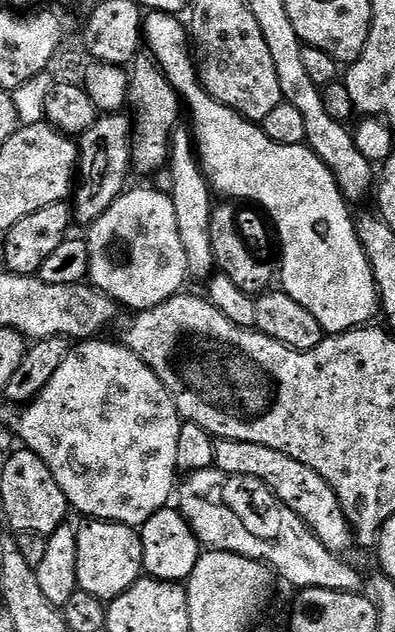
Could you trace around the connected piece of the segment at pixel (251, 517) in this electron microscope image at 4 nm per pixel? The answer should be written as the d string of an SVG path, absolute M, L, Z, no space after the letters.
M228 476L220 497L192 495L190 499L186 495L185 485L181 484L178 489L178 509L196 533L201 546L262 561L278 574L279 580L281 577L289 581L296 585L297 590L322 587L358 593L365 588L359 571L351 569L341 554L331 553L312 534L308 524L258 479Z

